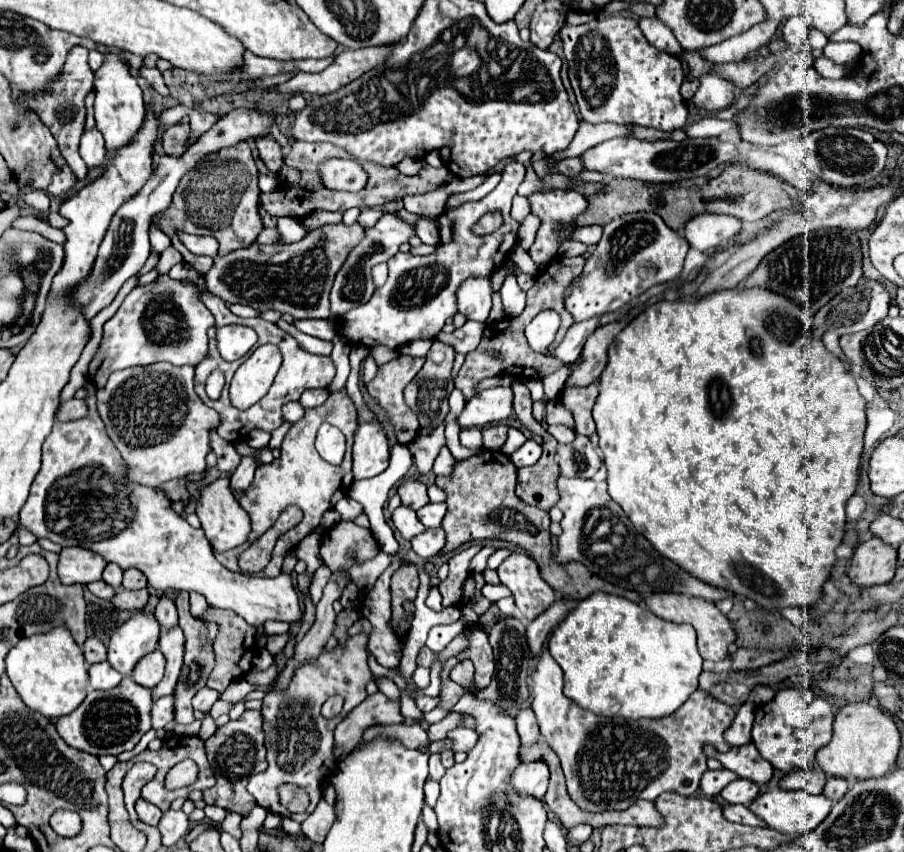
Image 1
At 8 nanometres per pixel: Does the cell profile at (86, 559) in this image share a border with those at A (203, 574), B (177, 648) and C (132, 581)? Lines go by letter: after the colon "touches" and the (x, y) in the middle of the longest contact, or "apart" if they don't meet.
A: touches (89, 550)
B: apart
C: apart

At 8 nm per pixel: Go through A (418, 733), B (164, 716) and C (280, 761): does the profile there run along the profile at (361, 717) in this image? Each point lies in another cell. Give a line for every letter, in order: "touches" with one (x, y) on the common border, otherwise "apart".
A: touches (380, 724)
B: apart
C: touches (339, 722)

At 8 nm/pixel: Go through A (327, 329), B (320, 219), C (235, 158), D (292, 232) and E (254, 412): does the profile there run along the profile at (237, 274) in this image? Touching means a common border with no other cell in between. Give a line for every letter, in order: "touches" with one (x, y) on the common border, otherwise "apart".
A: touches (311, 318)
B: touches (323, 225)
C: touches (236, 250)
D: touches (296, 240)
E: touches (217, 296)

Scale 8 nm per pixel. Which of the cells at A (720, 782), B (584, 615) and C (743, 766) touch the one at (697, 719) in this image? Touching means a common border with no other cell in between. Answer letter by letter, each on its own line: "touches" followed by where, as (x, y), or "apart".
A: touches (700, 780)
B: touches (603, 715)
C: touches (714, 747)

